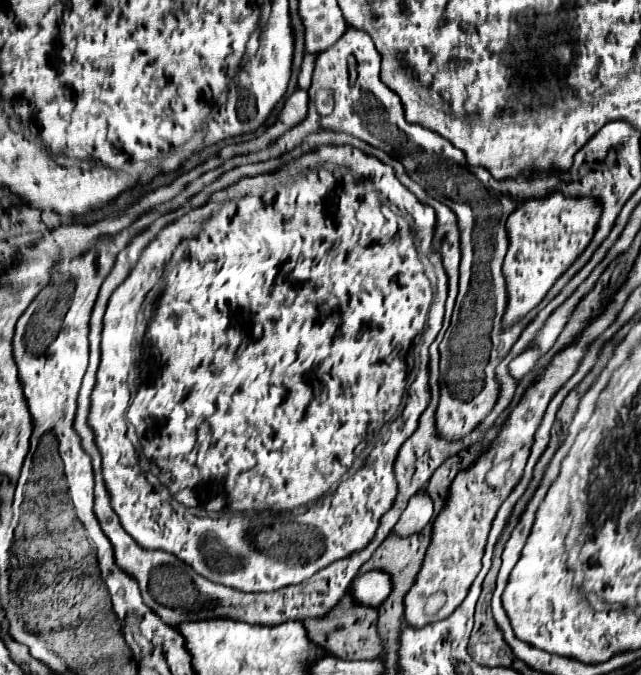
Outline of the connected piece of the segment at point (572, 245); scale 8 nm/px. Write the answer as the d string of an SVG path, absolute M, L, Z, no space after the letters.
M558 191L544 199L532 199L524 205L518 205L518 209L510 215L506 223L510 237L510 247L504 259L504 277L508 291L504 315L506 323L518 321L544 299L546 291L590 243L600 213L602 207L594 201L562 197L562 193Z

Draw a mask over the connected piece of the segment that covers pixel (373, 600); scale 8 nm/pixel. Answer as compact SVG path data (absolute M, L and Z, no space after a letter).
M370 571L356 577L350 585L350 593L354 603L366 607L378 607L392 589L392 581L382 571Z

